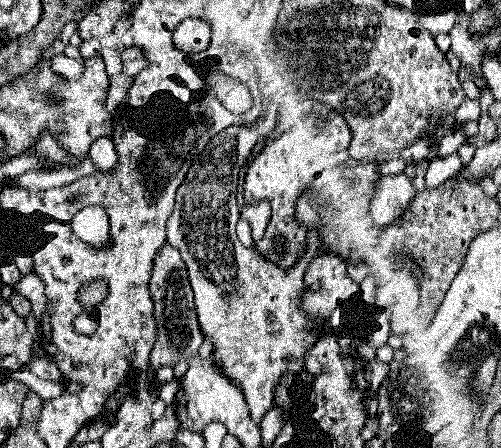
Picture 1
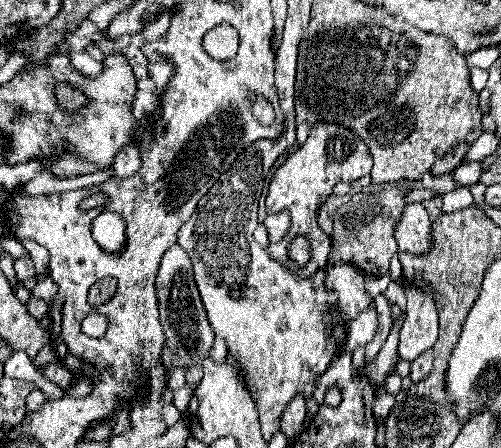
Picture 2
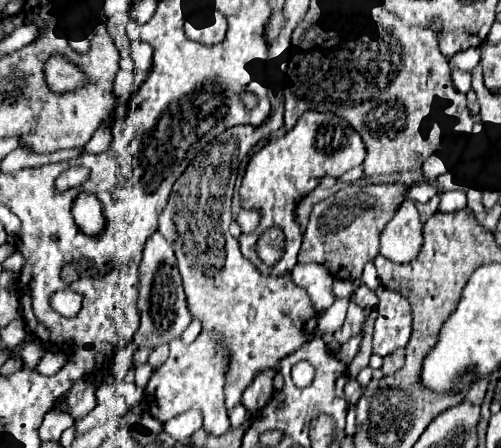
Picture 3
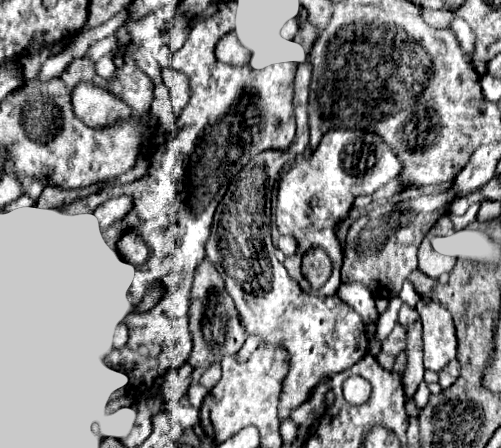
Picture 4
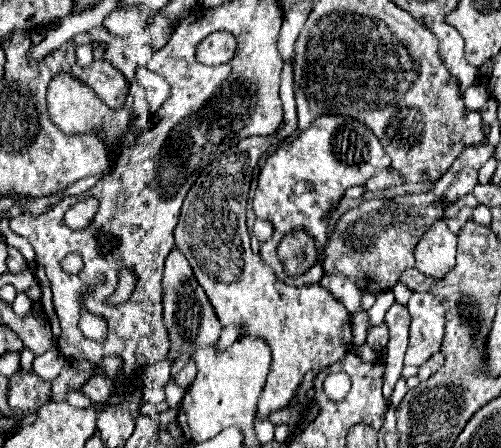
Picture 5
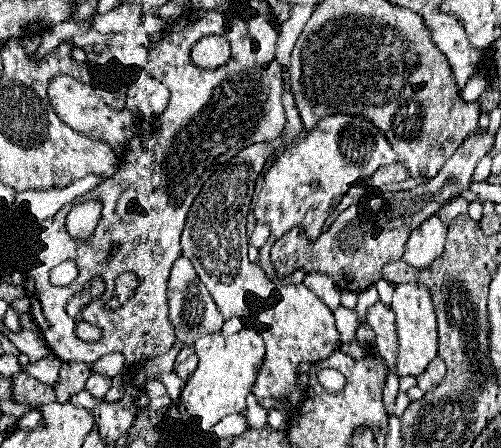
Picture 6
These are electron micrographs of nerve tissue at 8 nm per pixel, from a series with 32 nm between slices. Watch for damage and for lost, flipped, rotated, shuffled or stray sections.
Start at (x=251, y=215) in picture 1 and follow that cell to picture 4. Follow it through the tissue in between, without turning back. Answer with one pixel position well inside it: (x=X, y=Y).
(x=287, y=244)

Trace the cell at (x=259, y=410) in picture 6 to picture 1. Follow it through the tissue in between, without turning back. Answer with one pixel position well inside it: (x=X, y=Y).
(x=273, y=422)

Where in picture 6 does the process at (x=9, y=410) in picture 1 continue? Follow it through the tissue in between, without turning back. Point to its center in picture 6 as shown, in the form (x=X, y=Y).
(x=28, y=389)

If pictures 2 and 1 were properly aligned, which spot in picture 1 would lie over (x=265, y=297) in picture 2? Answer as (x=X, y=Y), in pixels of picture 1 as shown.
(x=251, y=293)

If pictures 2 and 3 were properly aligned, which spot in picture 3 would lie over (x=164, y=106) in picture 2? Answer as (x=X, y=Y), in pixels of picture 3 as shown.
(x=141, y=84)

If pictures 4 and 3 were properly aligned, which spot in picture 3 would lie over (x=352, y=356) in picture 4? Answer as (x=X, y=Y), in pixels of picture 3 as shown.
(x=302, y=340)

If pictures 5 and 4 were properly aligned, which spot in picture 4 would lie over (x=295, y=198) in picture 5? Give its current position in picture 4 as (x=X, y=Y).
(x=310, y=215)

